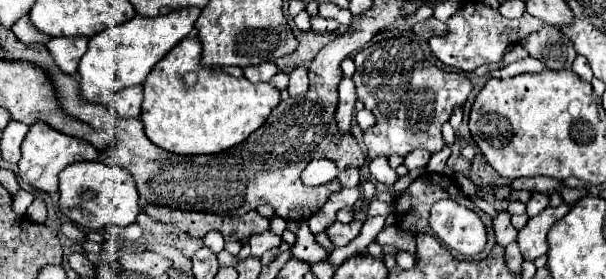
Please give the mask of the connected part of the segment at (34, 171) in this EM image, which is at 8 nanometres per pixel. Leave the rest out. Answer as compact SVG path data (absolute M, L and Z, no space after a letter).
M34 122L22 142L22 158L18 162L18 168L20 168L18 176L34 188L40 188L44 192L58 192L58 174L68 164L82 162L82 160L96 160L96 158L98 158L98 150L92 144L74 136L62 134L54 130L52 126L48 126L46 122Z

